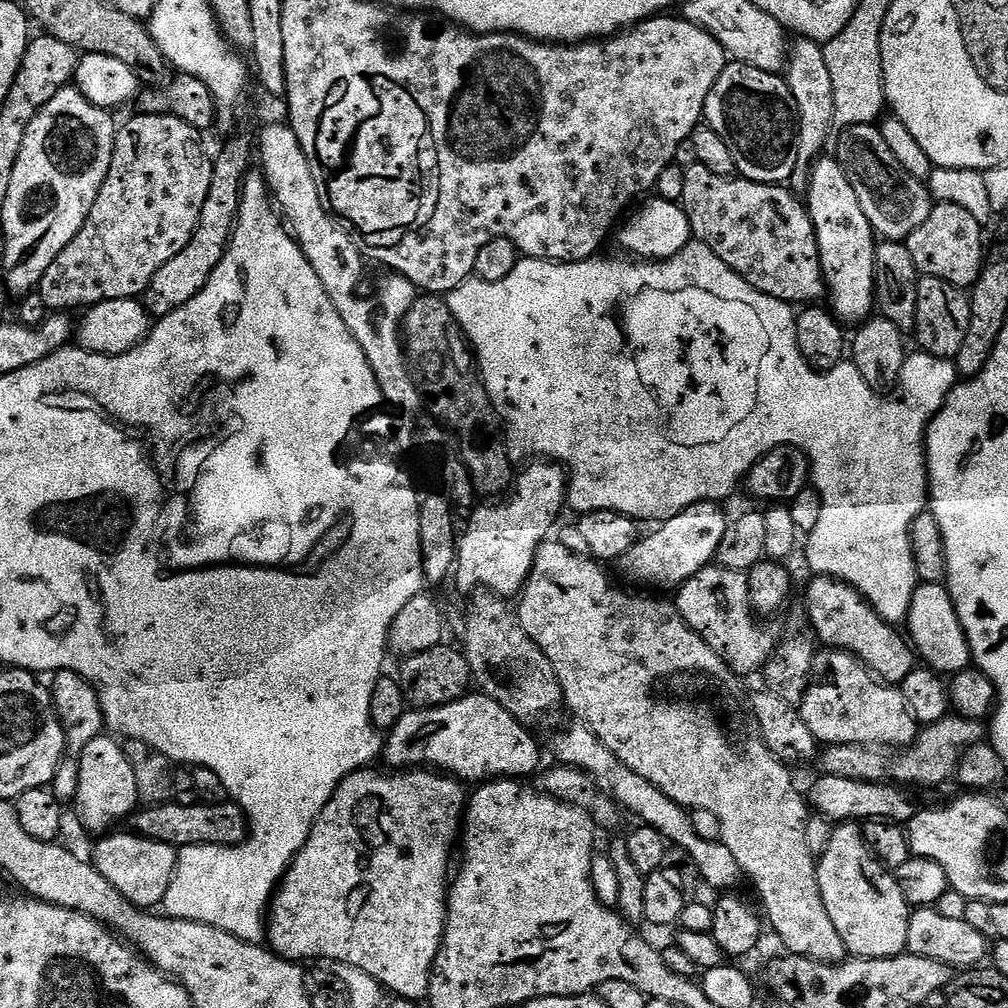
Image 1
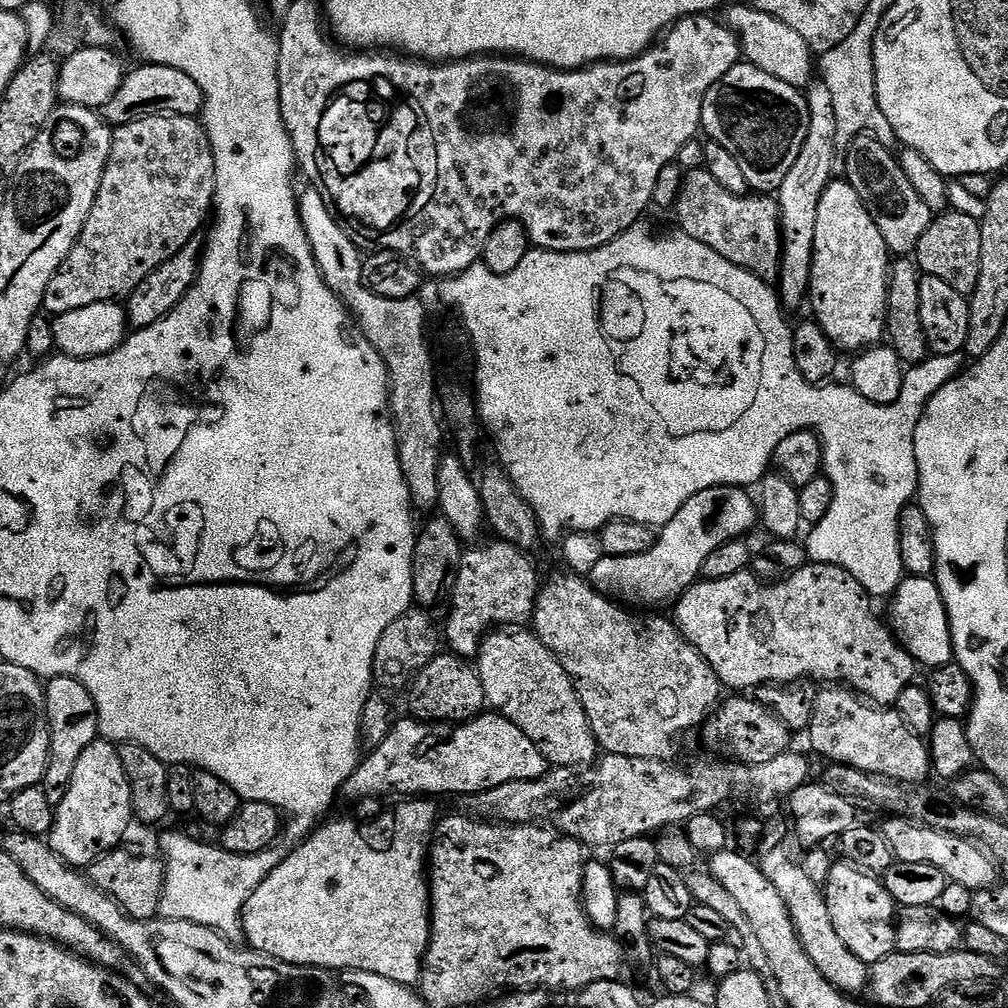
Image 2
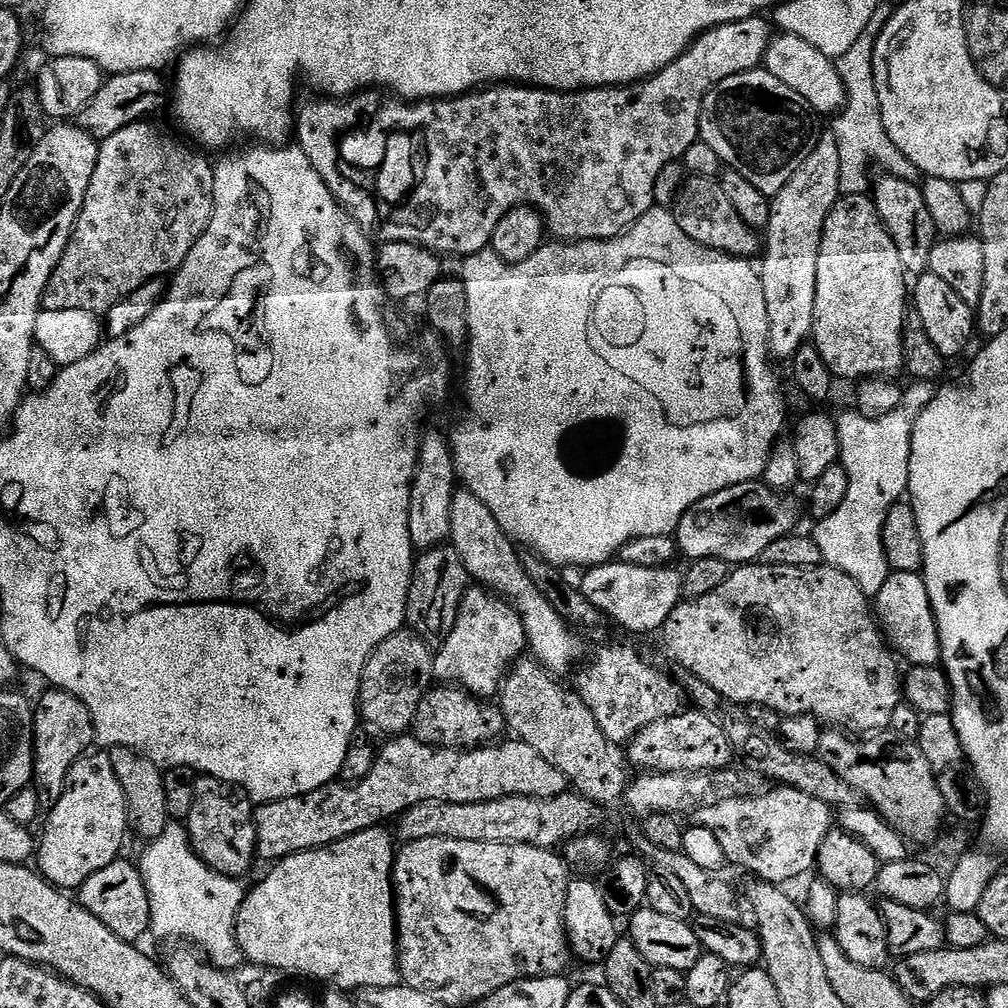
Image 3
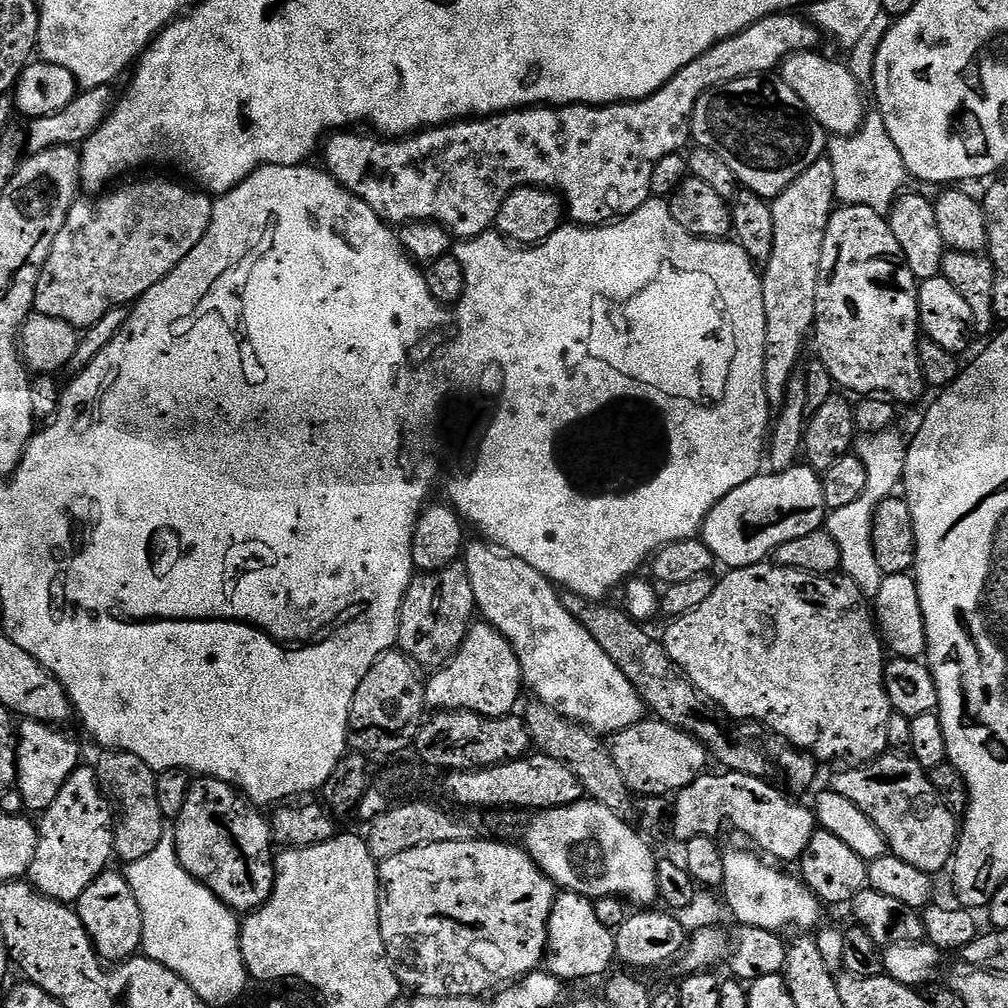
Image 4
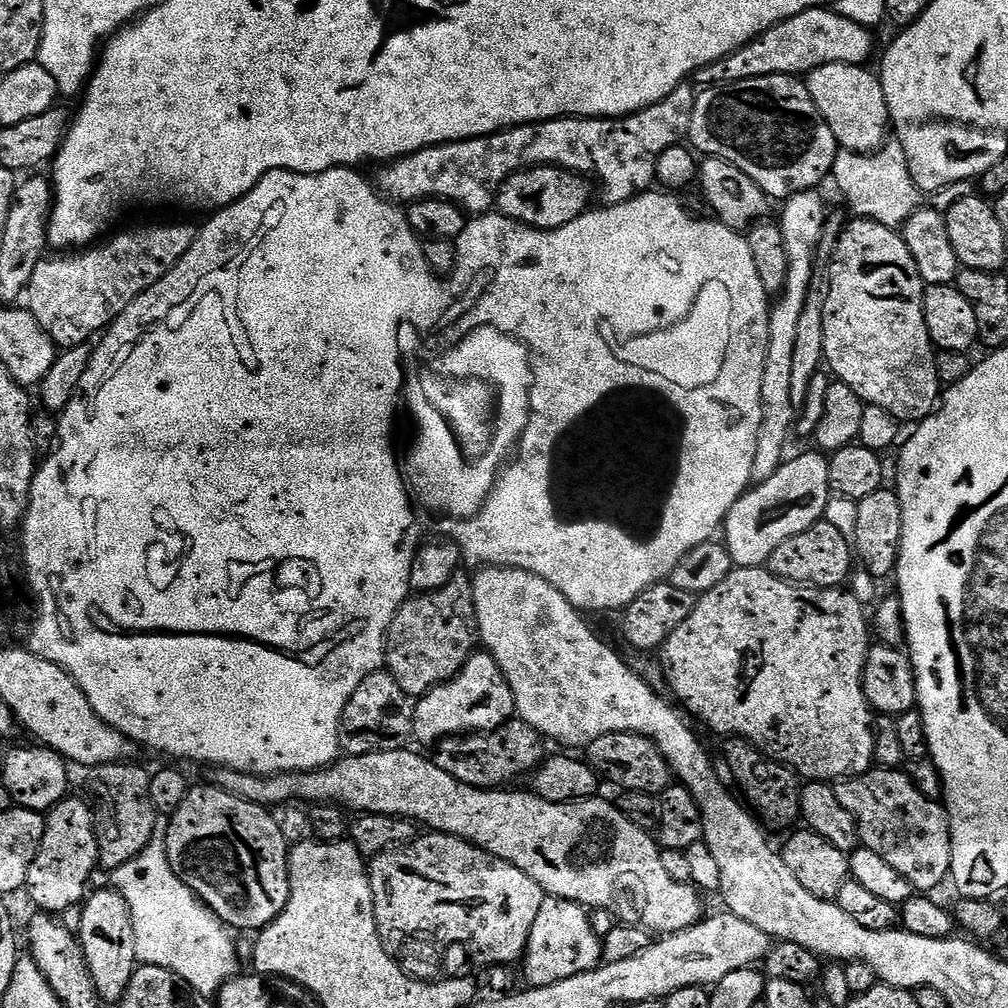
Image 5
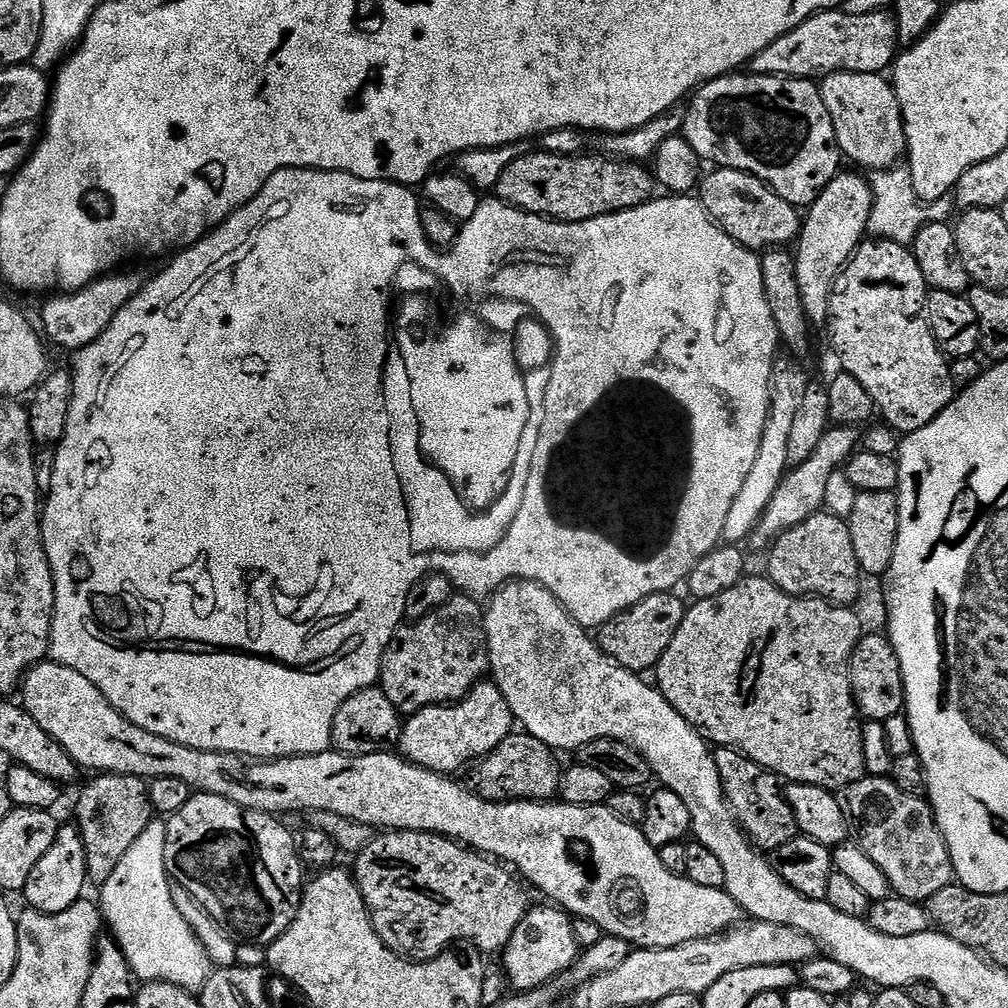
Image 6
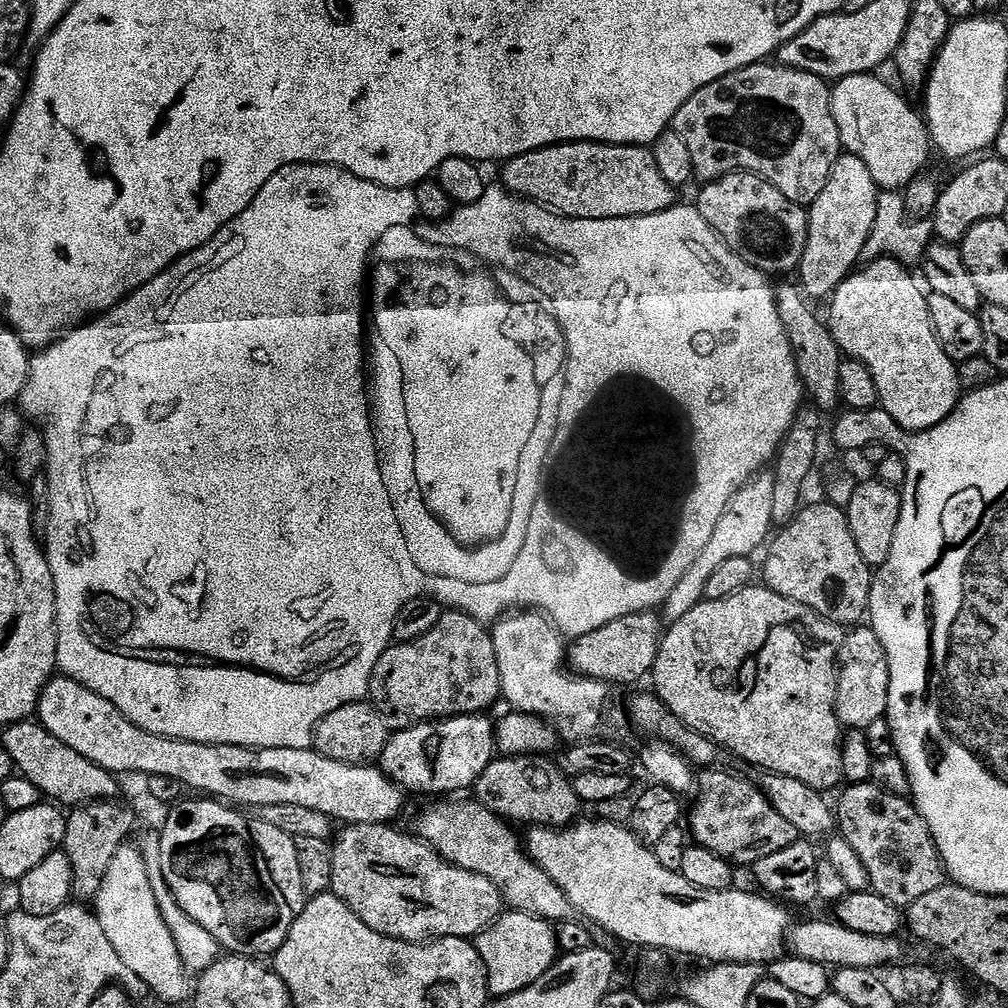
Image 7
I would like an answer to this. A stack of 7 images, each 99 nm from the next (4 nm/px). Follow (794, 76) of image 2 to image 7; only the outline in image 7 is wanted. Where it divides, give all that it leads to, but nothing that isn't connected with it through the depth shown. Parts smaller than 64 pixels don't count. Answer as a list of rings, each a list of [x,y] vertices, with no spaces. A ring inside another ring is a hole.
[[[865,74],[863,76],[843,76],[842,79],[835,81],[832,88],[832,113],[834,114],[834,122],[838,122],[838,130],[840,131],[840,143],[843,151],[850,156],[862,158],[862,162],[866,162],[866,166],[870,170],[870,175],[874,177],[877,189],[880,190],[904,190],[912,180],[916,179],[925,171],[928,164],[928,155],[933,155],[934,148],[928,138],[928,129],[924,123],[924,117],[919,111],[916,112],[908,105],[908,100],[904,96],[899,96],[890,85],[884,80],[879,80],[879,75]]]

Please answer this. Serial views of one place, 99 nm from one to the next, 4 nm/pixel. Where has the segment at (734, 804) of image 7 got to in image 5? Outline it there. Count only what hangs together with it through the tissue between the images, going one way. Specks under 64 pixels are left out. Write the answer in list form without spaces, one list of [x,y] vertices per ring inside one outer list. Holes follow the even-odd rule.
[[[732,738],[725,744],[728,744],[724,748],[728,768],[732,771],[737,786],[744,791],[743,799],[750,805],[751,811],[765,825],[773,824],[776,828],[789,827],[788,829],[799,825],[802,820],[800,814],[801,777],[797,776],[788,765],[778,764],[775,760],[765,756],[750,740]]]

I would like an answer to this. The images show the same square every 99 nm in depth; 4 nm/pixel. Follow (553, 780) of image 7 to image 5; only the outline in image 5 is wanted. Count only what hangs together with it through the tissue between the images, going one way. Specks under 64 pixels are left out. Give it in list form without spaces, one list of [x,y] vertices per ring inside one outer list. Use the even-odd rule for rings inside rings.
[[[513,718],[501,728],[483,734],[469,734],[466,736],[449,736],[440,741],[434,748],[436,765],[446,774],[458,778],[458,782],[466,782],[475,788],[500,790],[505,786],[512,786],[515,780],[531,777],[532,773],[544,763],[545,737],[540,735],[534,726],[524,720]]]

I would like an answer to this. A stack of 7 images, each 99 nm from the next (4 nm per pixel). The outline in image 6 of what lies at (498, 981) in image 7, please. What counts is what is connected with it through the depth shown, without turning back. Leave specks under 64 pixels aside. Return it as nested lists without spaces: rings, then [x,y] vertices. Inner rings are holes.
[[[559,906],[552,908],[529,907],[528,912],[522,918],[518,930],[510,938],[502,953],[504,959],[504,972],[508,980],[513,984],[517,993],[533,992],[536,988],[542,988],[561,976],[582,949],[576,942],[573,917]]]

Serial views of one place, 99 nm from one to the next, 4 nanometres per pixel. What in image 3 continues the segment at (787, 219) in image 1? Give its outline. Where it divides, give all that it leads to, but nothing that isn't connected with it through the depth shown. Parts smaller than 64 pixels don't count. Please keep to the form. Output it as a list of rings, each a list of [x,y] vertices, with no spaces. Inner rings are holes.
[[[689,175],[681,185],[675,200],[670,207],[673,218],[682,226],[682,234],[710,250],[718,250],[726,256],[741,258],[759,257],[762,252],[762,240],[757,229],[752,228],[742,218],[738,218],[738,210],[722,194],[722,186],[707,176]]]

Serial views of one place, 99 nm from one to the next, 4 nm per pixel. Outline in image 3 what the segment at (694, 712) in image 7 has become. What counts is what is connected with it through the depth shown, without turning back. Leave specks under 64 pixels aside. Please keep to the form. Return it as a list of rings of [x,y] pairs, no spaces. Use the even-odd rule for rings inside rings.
[[[763,562],[746,563],[733,567],[729,571],[726,582],[722,582],[722,586],[718,586],[718,590],[710,590],[710,594],[702,594],[702,598],[694,598],[689,600],[684,598],[680,601],[677,607],[673,610],[662,629],[662,636],[664,636],[664,644],[668,647],[668,652],[681,665],[679,666],[683,671],[692,672],[698,678],[702,678],[702,682],[706,682],[714,690],[718,690],[718,694],[722,694],[725,701],[731,702],[737,706],[743,704],[765,704],[768,708],[773,708],[776,712],[781,712],[781,717],[787,718],[790,716],[813,716],[821,725],[831,726],[836,730],[843,730],[849,734],[879,734],[888,728],[891,716],[894,714],[894,706],[902,703],[902,668],[896,665],[898,663],[897,657],[894,655],[892,648],[886,643],[884,636],[881,633],[881,627],[877,623],[877,618],[874,615],[873,605],[870,603],[870,597],[864,593],[858,586],[858,582],[854,582],[854,578],[850,578],[850,574],[842,574],[842,570],[837,568],[830,568],[821,566],[818,568],[799,568],[798,566],[770,566]]]

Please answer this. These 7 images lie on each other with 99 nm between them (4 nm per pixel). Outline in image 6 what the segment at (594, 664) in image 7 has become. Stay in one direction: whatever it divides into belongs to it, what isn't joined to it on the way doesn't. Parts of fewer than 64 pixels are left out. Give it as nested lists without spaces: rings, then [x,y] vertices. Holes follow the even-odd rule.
[[[672,590],[650,594],[642,602],[622,610],[616,616],[611,616],[598,629],[600,651],[609,656],[614,663],[621,664],[623,668],[628,668],[634,673],[651,673],[662,654],[666,654],[666,646],[670,646],[674,634],[678,634],[678,626],[682,626],[682,618],[686,611],[685,597],[676,595],[680,594]]]

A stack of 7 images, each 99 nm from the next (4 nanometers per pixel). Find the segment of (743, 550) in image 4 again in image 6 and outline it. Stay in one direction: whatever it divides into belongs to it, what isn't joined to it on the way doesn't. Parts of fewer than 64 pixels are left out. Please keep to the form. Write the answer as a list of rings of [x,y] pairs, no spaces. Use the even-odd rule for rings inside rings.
[[[833,425],[830,426],[818,442],[817,449],[814,450],[806,462],[795,465],[786,475],[774,492],[773,498],[768,503],[763,512],[759,526],[753,533],[752,540],[758,544],[767,545],[774,537],[797,525],[798,522],[805,521],[806,518],[823,509],[823,504],[828,492],[830,476],[844,464],[847,463],[852,453],[857,451],[861,441],[861,433],[853,425]]]

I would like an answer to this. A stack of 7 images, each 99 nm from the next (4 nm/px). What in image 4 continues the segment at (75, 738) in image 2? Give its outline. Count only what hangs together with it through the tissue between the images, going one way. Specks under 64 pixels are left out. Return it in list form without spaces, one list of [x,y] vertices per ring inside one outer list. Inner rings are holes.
[[[21,719],[18,724],[16,741],[16,782],[15,791],[22,794],[22,802],[29,813],[42,814],[58,798],[66,778],[81,767],[80,744],[71,740],[59,727],[41,720]]]

